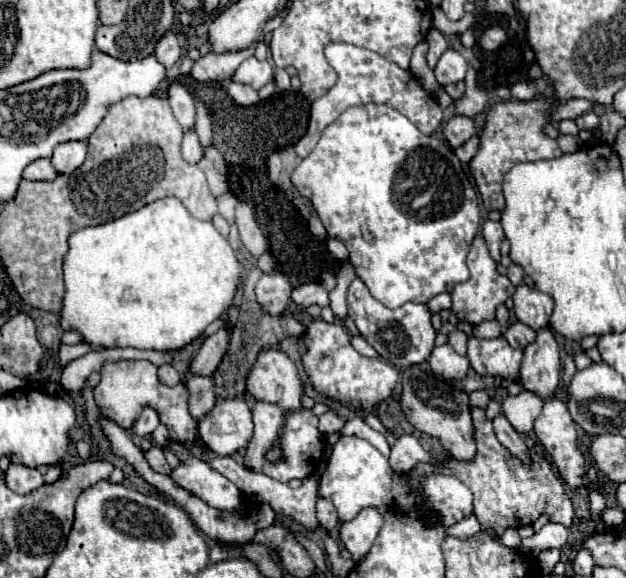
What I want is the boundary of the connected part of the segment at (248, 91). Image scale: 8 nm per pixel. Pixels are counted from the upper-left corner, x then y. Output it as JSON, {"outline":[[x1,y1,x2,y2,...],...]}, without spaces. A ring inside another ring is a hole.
{"outline":[[230,82,228,84,228,94,232,96,234,102,238,102,240,106,254,106,258,102,258,92,248,86,248,84,240,84,240,82]]}

